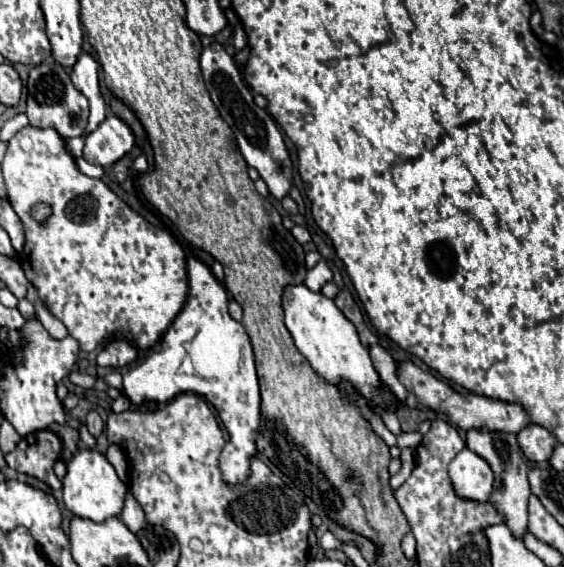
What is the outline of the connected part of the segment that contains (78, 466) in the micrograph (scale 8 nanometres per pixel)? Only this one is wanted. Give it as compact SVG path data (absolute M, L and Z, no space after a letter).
M82 450L66 464L66 468L68 468L68 474L62 480L64 504L74 516L88 518L92 522L104 522L108 518L120 518L128 490L126 490L126 484L118 478L112 464L104 458L104 454L94 452L94 450Z

